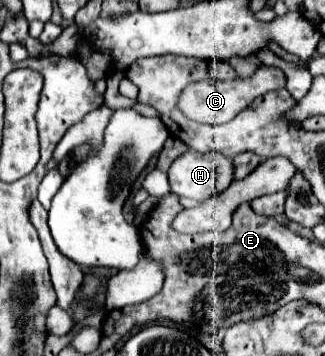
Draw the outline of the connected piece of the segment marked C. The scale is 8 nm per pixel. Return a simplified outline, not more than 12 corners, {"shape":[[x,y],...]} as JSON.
{"shape":[[278,67],[240,81],[192,83],[180,109],[194,121],[234,119],[256,97],[282,89]]}

